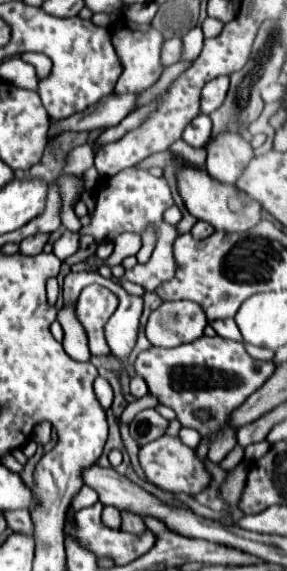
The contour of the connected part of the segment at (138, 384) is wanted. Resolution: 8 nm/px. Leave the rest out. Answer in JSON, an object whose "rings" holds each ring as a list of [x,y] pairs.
{"rings":[[[140,375],[132,377],[132,381],[130,381],[130,393],[137,398],[141,398],[148,393],[146,381]]]}

